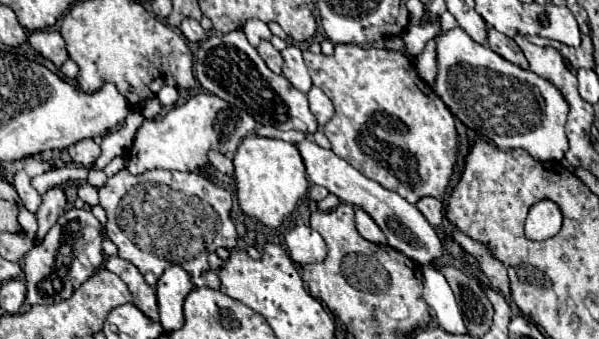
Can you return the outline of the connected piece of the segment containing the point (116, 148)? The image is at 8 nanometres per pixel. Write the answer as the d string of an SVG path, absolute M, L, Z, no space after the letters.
M133 112L125 120L123 128L117 128L117 130L111 130L109 134L105 134L103 142L101 142L101 156L95 160L93 166L103 170L115 156L127 154L129 148L133 146L133 138L135 138L135 132L141 126L141 122L143 122L143 118L137 112Z

